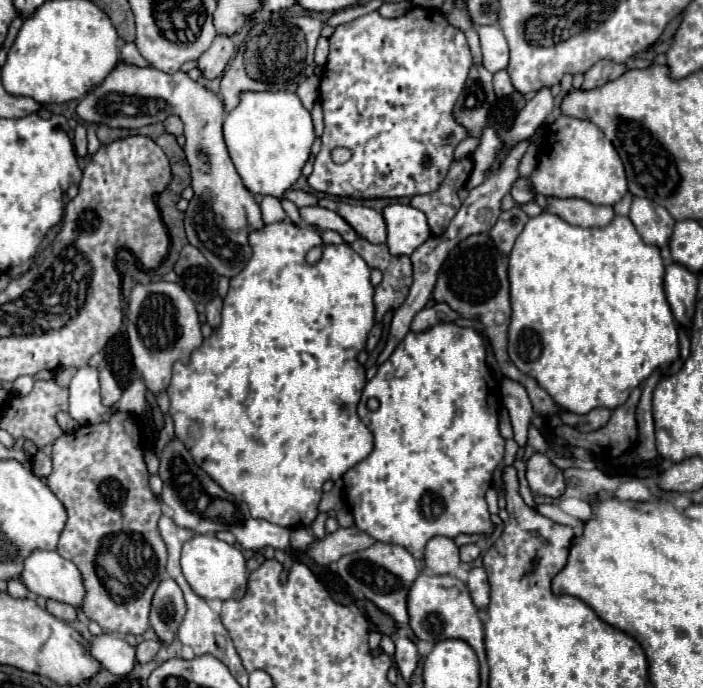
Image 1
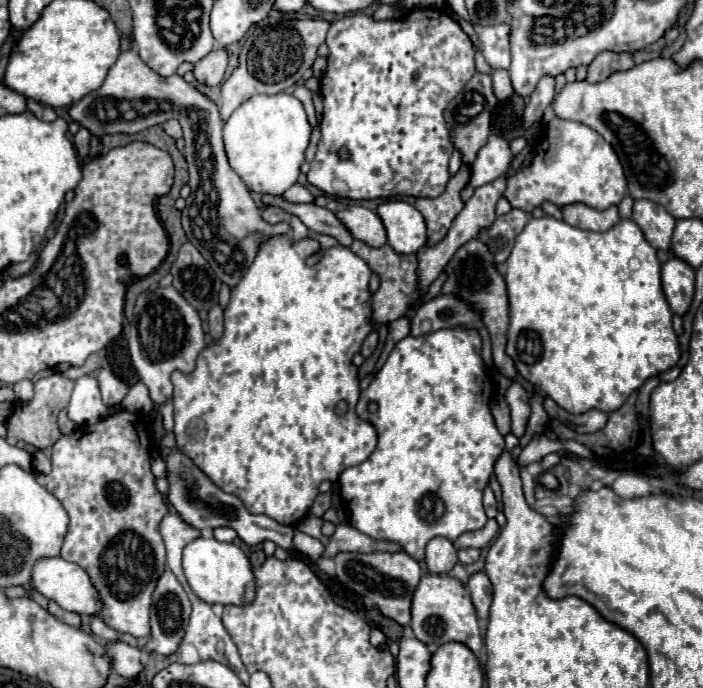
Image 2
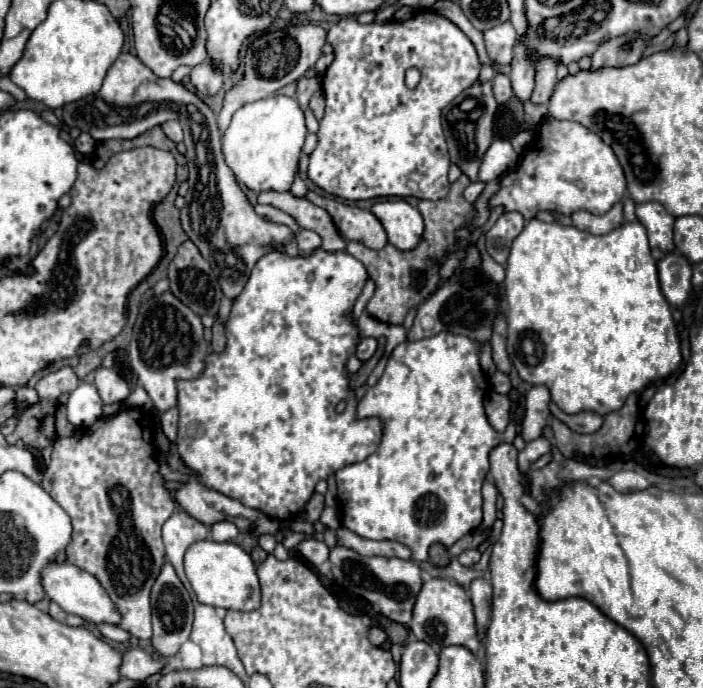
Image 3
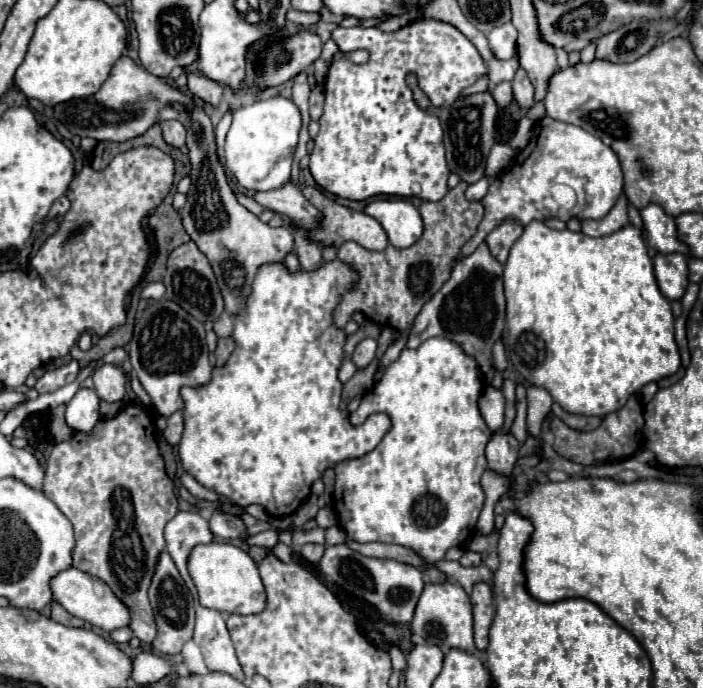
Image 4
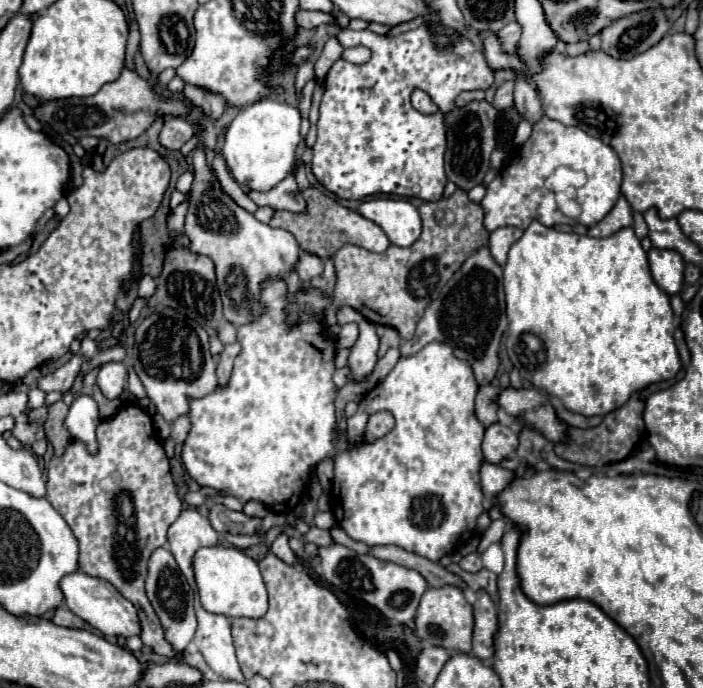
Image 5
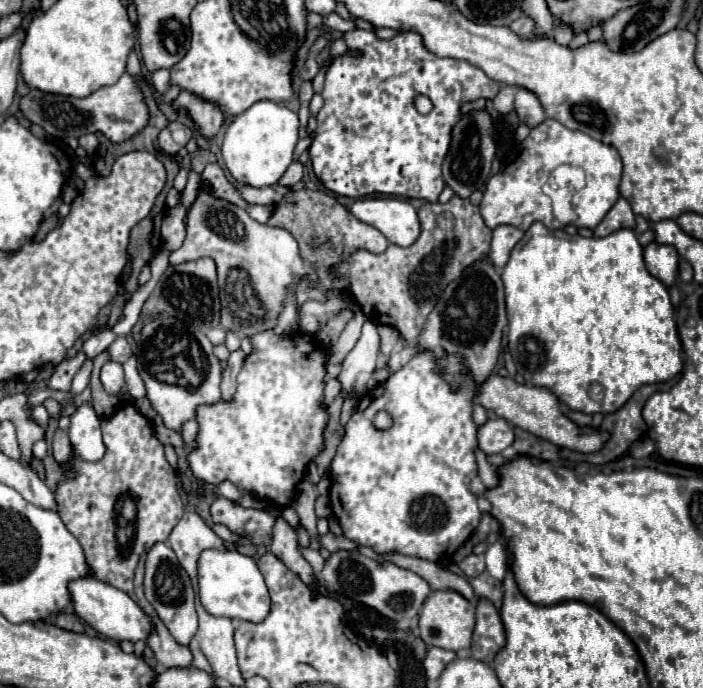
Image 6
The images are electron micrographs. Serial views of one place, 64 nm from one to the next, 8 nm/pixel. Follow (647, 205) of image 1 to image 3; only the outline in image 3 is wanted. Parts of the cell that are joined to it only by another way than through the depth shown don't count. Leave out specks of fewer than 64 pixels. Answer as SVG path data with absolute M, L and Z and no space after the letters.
M660 202L636 204L636 218L646 228L652 248L660 248L664 252L674 250L674 242L672 242L674 216L670 216Z

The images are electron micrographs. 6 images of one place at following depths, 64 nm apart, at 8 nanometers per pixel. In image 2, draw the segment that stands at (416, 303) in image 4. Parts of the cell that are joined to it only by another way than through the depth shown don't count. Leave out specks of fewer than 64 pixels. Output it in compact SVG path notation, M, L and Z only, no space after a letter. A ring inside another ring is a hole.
M462 164L460 170L450 176L446 190L440 196L416 198L414 208L422 212L426 226L428 226L428 246L438 244L446 236L452 220L464 208L460 190L468 184L468 180L470 180L470 166ZM354 240L352 242L352 252L356 252L376 274L380 274L380 288L374 292L372 296L372 318L378 324L388 324L398 320L400 316L404 316L408 312L410 302L414 302L418 298L418 290L416 290L416 256L414 254L396 254L388 244L380 246L380 248L372 248L362 240Z

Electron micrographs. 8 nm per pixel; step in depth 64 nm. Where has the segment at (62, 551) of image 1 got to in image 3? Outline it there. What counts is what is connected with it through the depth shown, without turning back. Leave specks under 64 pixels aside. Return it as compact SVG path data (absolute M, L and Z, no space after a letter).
M122 410L110 418L100 418L92 428L80 428L68 438L54 442L52 460L42 476L42 488L68 512L72 518L72 542L66 546L66 560L90 572L106 590L116 610L120 612L118 626L136 638L152 636L150 622L150 590L164 566L162 524L172 516L176 504L164 488L164 478L158 474L152 442L144 438L144 414L138 410Z

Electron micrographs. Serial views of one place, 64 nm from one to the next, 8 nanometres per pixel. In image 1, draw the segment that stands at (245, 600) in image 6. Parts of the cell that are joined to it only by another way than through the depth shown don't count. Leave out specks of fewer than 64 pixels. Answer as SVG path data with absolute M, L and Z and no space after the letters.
M196 534L182 546L182 558L180 558L182 574L188 580L190 588L206 600L230 600L236 596L244 596L244 584L248 580L248 570L246 570L246 560L242 552L216 536L204 536Z

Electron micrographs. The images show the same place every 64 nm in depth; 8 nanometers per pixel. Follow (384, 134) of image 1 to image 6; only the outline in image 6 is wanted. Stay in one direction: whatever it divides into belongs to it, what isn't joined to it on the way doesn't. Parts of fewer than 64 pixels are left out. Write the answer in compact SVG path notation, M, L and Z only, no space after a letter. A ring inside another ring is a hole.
M354 30L344 32L344 42L350 50L362 50L360 58L348 54L336 58L328 72L322 90L322 108L318 112L318 130L310 146L312 168L318 180L334 194L346 198L364 198L370 194L388 194L404 198L422 198L436 202L442 188L442 162L448 152L452 124L460 116L460 102L494 98L498 92L498 82L488 78L482 68L458 58L440 58L426 50L422 36L418 32L402 32L392 40L382 40L374 32ZM426 94L434 102L430 114L420 114L414 108L414 96Z

